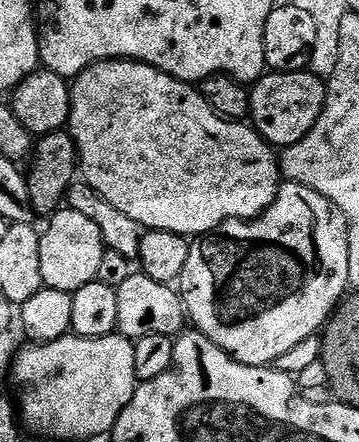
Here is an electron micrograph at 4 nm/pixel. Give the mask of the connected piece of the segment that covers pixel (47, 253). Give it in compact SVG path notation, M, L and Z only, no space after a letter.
M66 206L60 207L46 224L47 229L42 229L39 237L41 278L44 285L73 294L81 290L81 286L97 280L97 269L101 266L105 249L101 230L97 230L96 224L90 218L85 218L85 214L77 214L77 210Z

